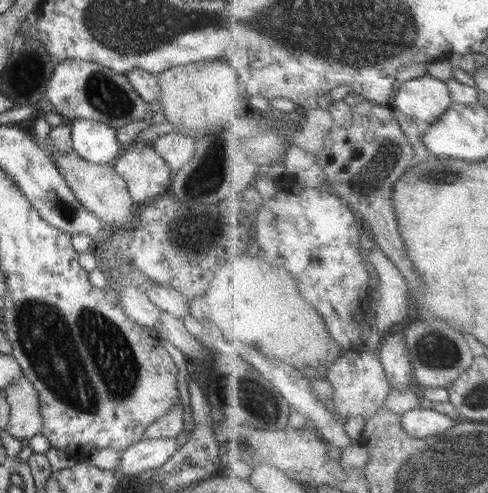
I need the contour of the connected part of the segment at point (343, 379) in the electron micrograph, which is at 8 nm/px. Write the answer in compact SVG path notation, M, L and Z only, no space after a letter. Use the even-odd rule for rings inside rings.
M369 350L349 351L333 364L326 380L334 386L331 406L341 419L365 416L369 420L371 416L379 414L386 406L390 394L394 392L379 351L374 353Z

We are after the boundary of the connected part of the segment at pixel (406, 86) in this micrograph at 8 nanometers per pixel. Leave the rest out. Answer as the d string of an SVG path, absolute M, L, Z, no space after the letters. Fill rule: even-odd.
M434 74L406 81L399 85L392 106L407 114L421 126L442 120L455 103L447 81Z

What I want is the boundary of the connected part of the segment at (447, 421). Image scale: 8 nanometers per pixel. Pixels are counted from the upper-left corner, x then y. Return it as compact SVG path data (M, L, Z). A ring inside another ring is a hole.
M435 408L412 410L403 415L403 427L418 438L430 438L444 435L457 427L456 420L447 414L438 412Z

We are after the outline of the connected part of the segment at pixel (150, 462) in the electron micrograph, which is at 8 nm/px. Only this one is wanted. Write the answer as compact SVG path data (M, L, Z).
M183 435L174 438L142 438L121 452L120 466L114 471L138 474L145 470L158 469L178 452L185 440Z

